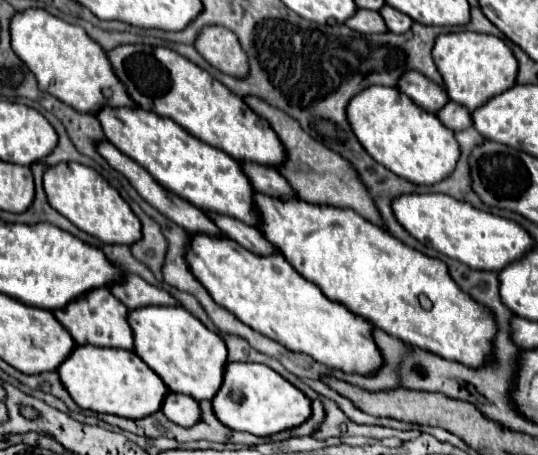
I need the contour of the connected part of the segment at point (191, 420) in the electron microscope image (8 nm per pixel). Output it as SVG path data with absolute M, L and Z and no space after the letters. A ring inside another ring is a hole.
M170 392L164 400L162 412L180 426L192 426L196 424L196 420L200 420L200 404L186 394Z

